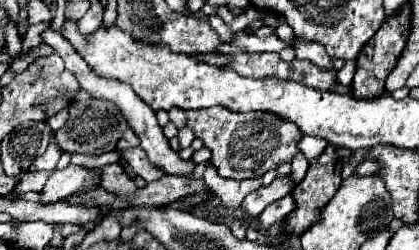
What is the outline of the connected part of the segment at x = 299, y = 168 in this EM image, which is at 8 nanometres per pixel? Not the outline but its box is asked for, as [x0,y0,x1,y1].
[291,152,309,182]

